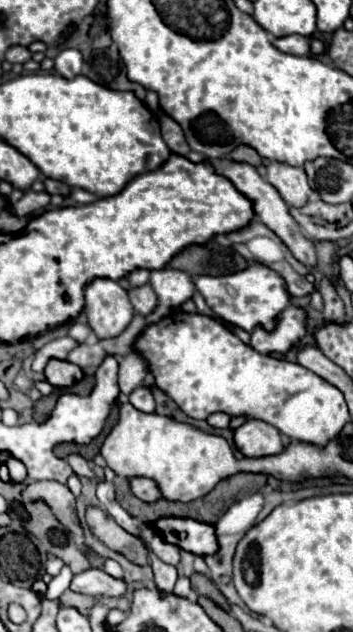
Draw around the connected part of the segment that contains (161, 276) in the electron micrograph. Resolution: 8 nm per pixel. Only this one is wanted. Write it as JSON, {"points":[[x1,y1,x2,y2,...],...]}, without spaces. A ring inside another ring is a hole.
{"points":[[171,267,161,269,161,271,151,271,149,283,155,289,155,293,159,295,157,307,153,309,153,313,149,313,145,317,149,325,157,323,165,315,169,315,171,307,179,307,187,299,191,299,193,289,195,289,193,283,191,283,191,277,185,271,177,271,177,269,171,269]]}

